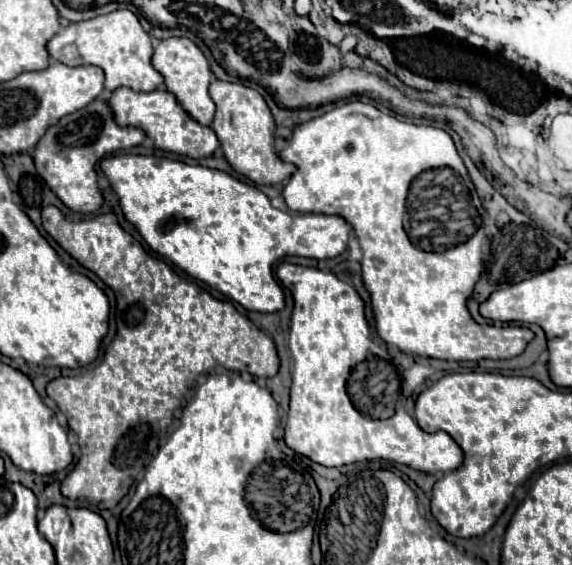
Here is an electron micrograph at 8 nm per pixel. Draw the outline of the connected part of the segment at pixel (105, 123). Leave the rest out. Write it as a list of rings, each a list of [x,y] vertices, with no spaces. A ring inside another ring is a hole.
[[[96,98],[86,108],[64,116],[56,126],[50,126],[46,134],[40,138],[34,150],[34,164],[38,174],[46,180],[46,184],[56,192],[56,196],[74,212],[92,214],[96,212],[104,198],[98,190],[98,174],[96,164],[118,150],[126,150],[138,146],[146,138],[146,132],[132,126],[118,126],[114,122],[114,112],[110,110],[104,98]]]

